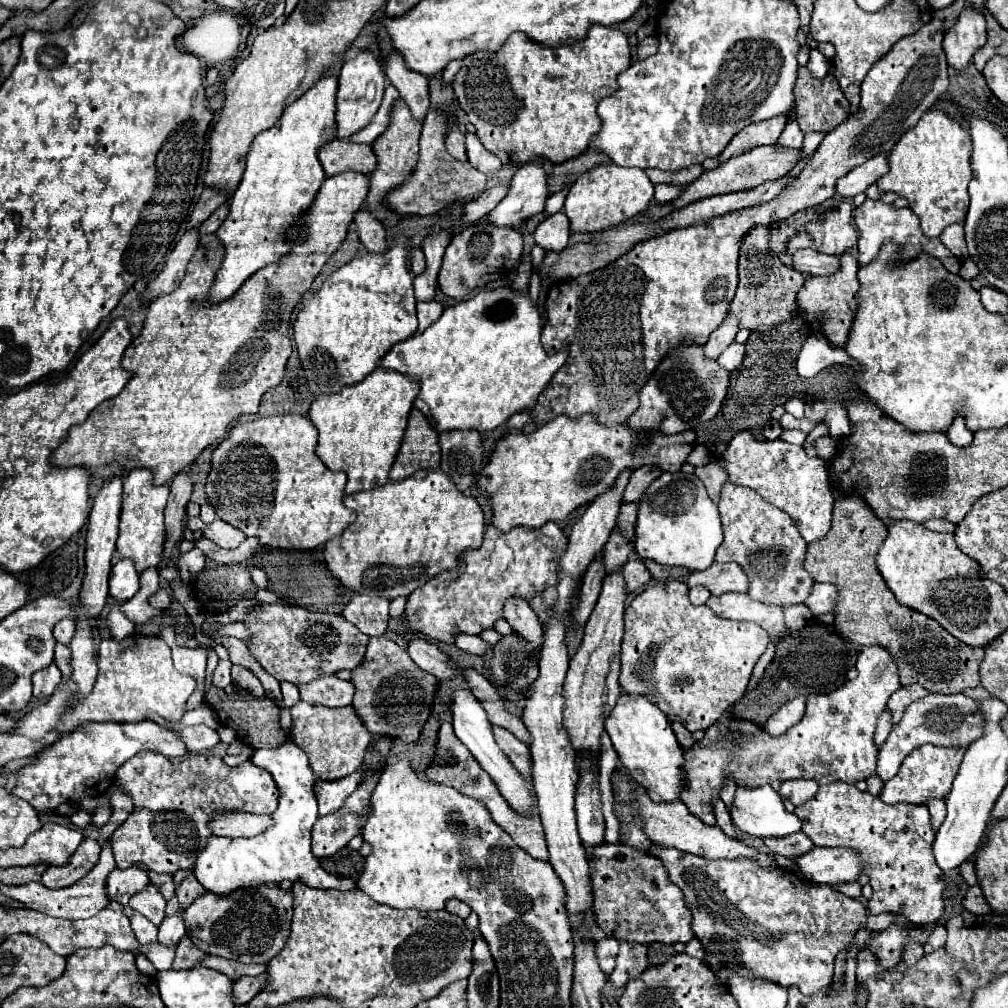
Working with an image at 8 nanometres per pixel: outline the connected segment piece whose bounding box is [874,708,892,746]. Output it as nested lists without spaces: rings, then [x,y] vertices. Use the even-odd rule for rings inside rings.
[[[886,708],[884,712],[882,712],[882,716],[878,718],[878,724],[876,724],[876,744],[880,746],[882,742],[884,742],[884,738],[890,734],[890,730],[892,730],[892,718],[890,718],[890,710]]]

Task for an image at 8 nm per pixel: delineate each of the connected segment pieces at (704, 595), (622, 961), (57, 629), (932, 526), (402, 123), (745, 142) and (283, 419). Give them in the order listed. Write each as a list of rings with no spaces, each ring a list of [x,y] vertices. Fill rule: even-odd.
[[[704,586],[690,588],[690,602],[692,604],[704,604],[708,598],[710,598],[710,592]]]
[[[620,942],[620,952],[616,956],[616,968],[610,974],[614,988],[624,988],[632,976],[638,976],[648,966],[646,946],[640,942]]]
[[[64,618],[54,626],[54,638],[58,644],[64,644],[64,646],[70,646],[74,632],[76,632],[76,622],[72,618]]]
[[[943,519],[928,520],[923,525],[929,530],[942,533],[952,533],[956,527],[955,524]]]
[[[402,98],[396,100],[394,108],[392,108],[392,116],[390,116],[390,124],[386,128],[384,134],[380,134],[376,138],[376,142],[372,144],[376,156],[378,156],[378,166],[376,170],[372,172],[372,178],[370,178],[370,192],[368,192],[368,198],[366,198],[366,208],[386,226],[394,226],[398,222],[398,214],[390,212],[382,200],[384,196],[388,194],[388,190],[396,188],[400,182],[408,180],[410,172],[412,172],[412,166],[416,166],[418,162],[418,140],[420,140],[420,132],[422,132],[422,120],[416,120],[410,112],[410,108],[406,106],[406,102]]]
[[[774,116],[772,120],[760,120],[756,124],[750,124],[744,130],[740,130],[740,134],[720,154],[720,162],[726,162],[732,156],[744,154],[756,146],[776,144],[786,122],[788,122],[788,116]]]
[[[280,414],[242,418],[212,454],[212,470],[206,480],[208,504],[216,510],[218,518],[242,530],[246,536],[258,536],[264,546],[312,550],[328,542],[332,536],[338,536],[348,524],[352,524],[356,512],[346,508],[342,502],[346,474],[326,468],[314,454],[316,444],[318,432],[306,416]]]

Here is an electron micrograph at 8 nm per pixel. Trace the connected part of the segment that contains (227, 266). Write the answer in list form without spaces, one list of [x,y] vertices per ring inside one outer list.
[[[338,76],[320,78],[306,94],[284,108],[272,128],[260,132],[252,142],[244,176],[230,200],[230,212],[216,232],[226,254],[208,294],[212,302],[230,298],[248,276],[288,252],[284,230],[296,222],[300,212],[310,208],[326,178],[318,150],[336,138],[336,92]]]

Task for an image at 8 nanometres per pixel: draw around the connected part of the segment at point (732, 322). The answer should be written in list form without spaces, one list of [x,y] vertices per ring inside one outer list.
[[[728,314],[726,320],[720,324],[720,328],[716,328],[716,332],[712,332],[712,336],[708,338],[708,342],[704,344],[704,354],[708,358],[714,358],[716,360],[724,352],[724,348],[734,340],[736,332],[738,332],[736,316]]]

